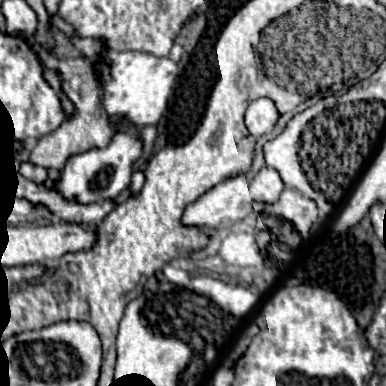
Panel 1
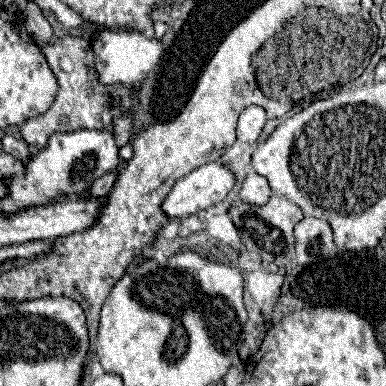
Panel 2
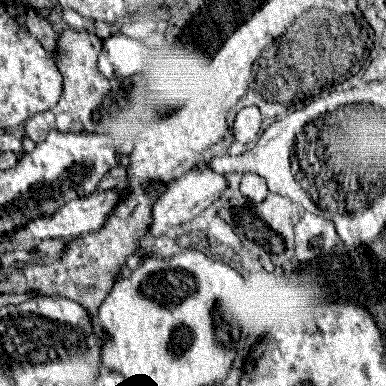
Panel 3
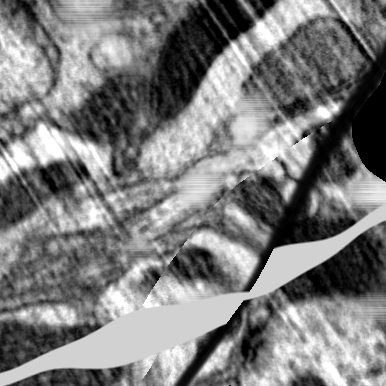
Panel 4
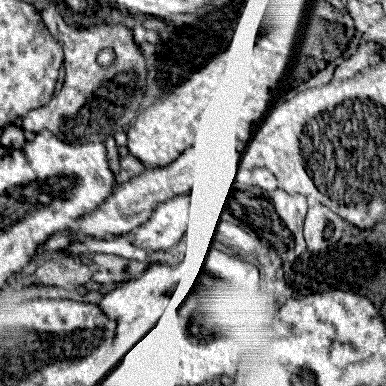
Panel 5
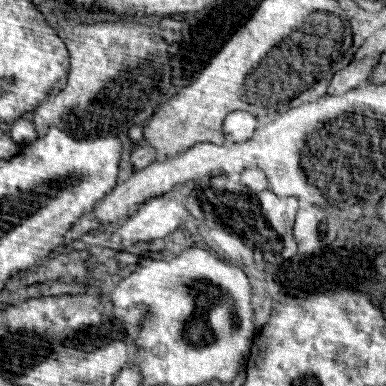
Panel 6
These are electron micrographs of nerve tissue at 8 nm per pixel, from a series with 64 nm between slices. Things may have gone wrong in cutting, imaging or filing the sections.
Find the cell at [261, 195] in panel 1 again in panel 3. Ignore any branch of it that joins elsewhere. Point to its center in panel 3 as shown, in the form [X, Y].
[254, 187]

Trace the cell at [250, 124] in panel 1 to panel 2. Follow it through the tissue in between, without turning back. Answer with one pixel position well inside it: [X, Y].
[249, 126]

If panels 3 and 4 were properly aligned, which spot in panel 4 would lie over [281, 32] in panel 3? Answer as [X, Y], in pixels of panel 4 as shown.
[284, 40]

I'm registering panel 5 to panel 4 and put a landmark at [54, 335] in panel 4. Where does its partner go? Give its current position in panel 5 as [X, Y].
[55, 333]

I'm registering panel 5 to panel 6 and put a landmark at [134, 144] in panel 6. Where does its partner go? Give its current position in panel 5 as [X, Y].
[122, 147]

